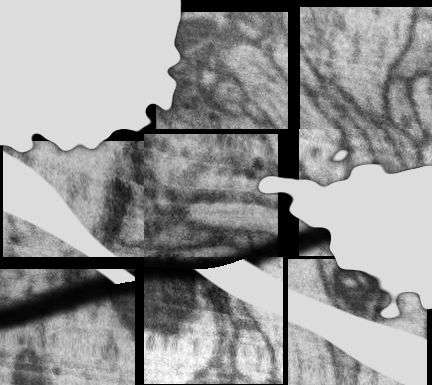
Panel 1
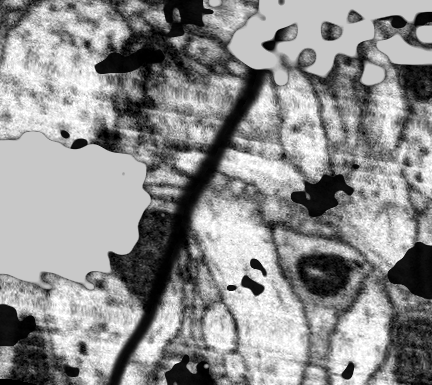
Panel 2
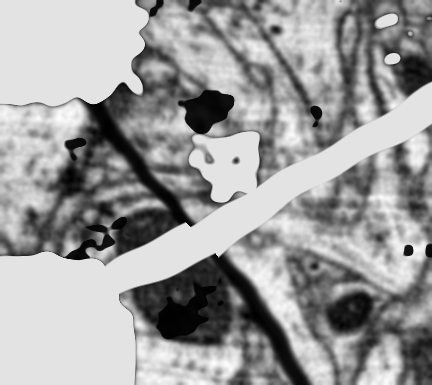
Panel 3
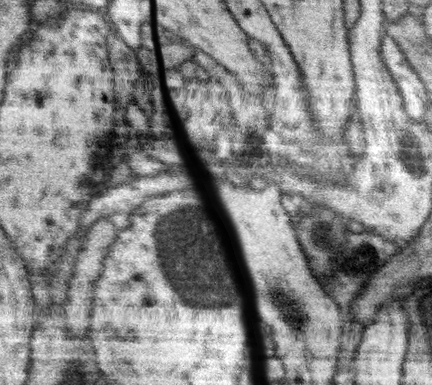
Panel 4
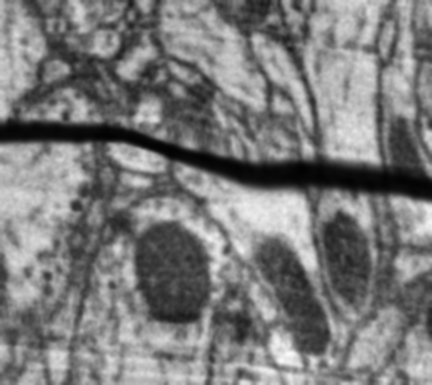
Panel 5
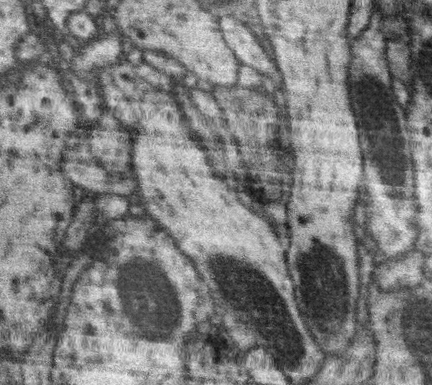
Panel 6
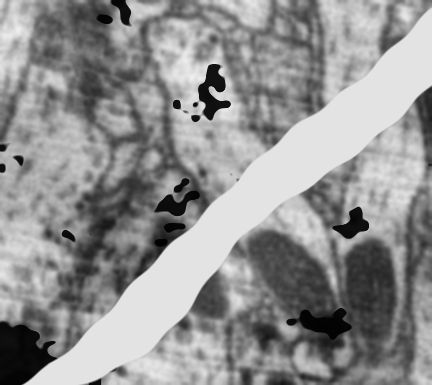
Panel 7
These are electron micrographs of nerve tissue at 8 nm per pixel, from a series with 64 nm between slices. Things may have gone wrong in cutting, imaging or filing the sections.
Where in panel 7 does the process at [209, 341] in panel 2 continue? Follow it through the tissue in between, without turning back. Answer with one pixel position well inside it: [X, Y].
[309, 359]

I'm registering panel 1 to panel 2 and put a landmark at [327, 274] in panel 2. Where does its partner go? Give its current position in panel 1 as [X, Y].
[361, 279]

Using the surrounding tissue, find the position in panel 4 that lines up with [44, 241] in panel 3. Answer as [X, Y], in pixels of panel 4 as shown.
[60, 242]

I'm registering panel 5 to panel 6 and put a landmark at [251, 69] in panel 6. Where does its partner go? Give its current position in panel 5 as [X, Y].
[278, 89]

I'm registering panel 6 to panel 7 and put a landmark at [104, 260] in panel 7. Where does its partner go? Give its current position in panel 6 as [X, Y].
[81, 317]

